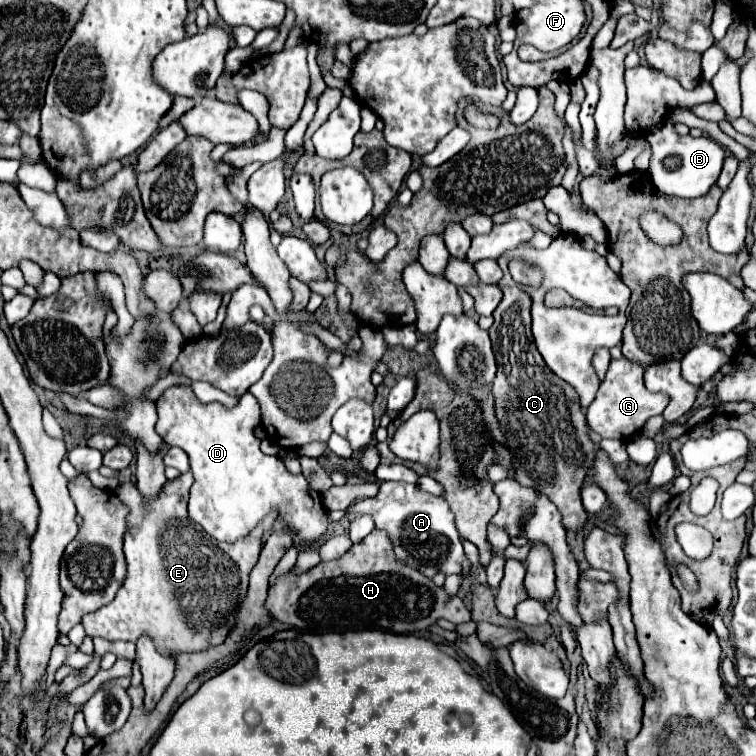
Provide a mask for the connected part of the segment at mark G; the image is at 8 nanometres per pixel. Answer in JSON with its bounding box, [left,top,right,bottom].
[588,359,668,439]

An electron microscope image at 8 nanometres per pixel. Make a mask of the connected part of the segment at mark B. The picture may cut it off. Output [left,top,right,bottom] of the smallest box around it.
[646,121,724,199]

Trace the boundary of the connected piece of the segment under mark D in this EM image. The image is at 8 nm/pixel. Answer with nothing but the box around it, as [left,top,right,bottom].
[158,385,328,543]

